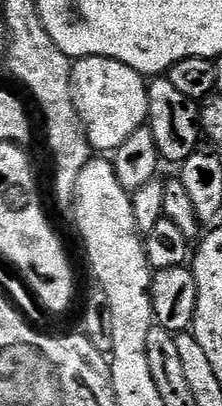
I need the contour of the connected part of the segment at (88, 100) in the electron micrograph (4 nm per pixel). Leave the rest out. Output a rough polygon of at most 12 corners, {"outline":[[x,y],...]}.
{"outline":[[116,58],[72,64],[74,105],[98,154],[147,123],[148,80]]}

